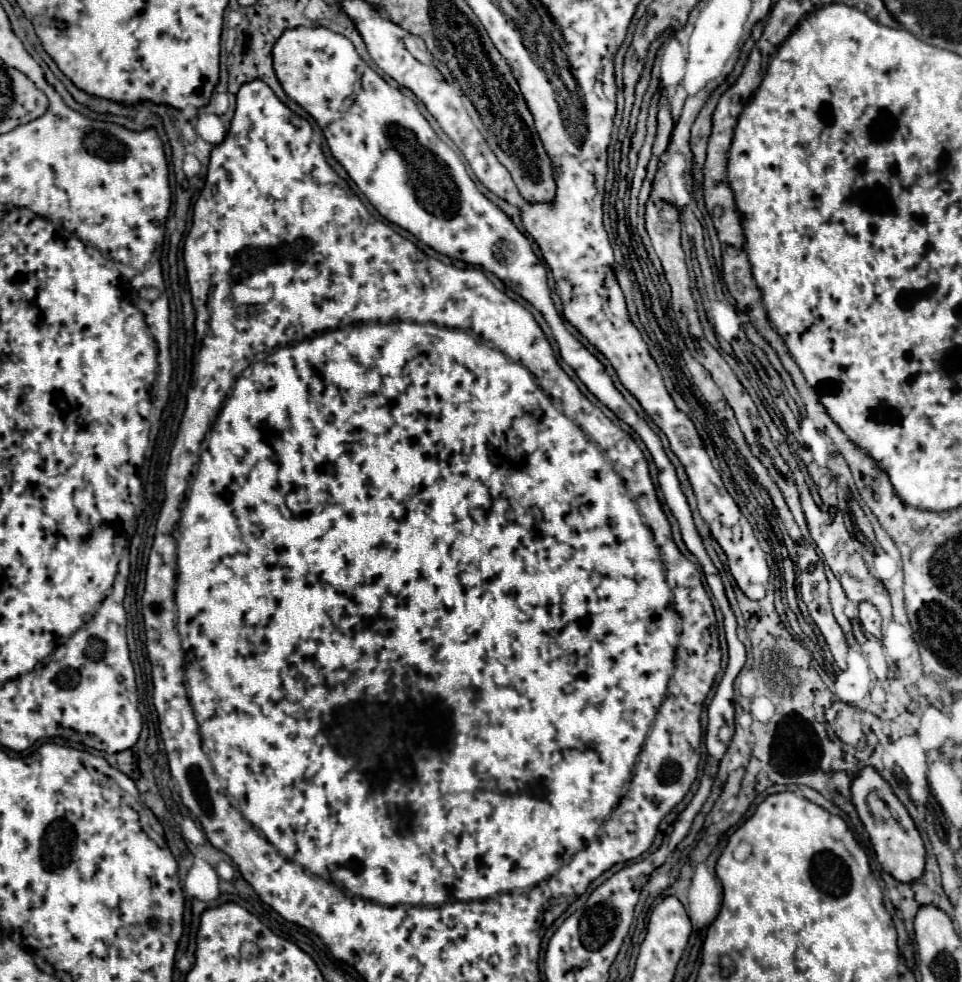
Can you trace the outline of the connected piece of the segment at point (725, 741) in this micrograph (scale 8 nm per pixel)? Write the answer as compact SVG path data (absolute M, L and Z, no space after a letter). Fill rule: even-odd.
M295 27L291 31L283 31L283 35L277 39L273 47L273 67L285 93L317 121L317 125L323 129L333 157L343 165L343 169L349 173L355 185L365 193L369 203L387 221L407 229L421 243L429 245L437 253L447 255L451 259L461 259L471 265L481 265L483 269L495 273L511 291L519 293L525 301L539 309L547 319L549 327L553 329L553 337L559 343L561 359L569 367L573 367L577 377L603 405L607 405L643 439L659 469L659 487L665 495L665 503L669 505L673 517L679 523L683 543L701 563L707 585L723 613L723 629L729 645L729 663L707 707L709 723L705 733L705 745L709 755L709 767L705 767L705 771L715 771L735 731L733 681L745 665L745 647L737 639L737 621L725 597L719 571L711 563L703 547L703 541L693 525L687 499L679 487L675 467L671 465L669 457L661 447L661 439L645 421L637 417L631 405L613 387L613 381L605 367L599 363L599 359L573 333L567 331L562 316L557 313L549 297L547 271L533 253L529 239L513 225L507 213L503 213L491 199L479 193L473 179L467 175L467 169L461 163L461 159L455 155L451 147L447 147L437 137L429 121L419 113L417 103L413 99L405 97L399 89L393 89L357 55L353 43L347 37L327 27Z

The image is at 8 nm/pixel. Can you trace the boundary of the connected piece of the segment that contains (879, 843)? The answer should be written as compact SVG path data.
M865 767L853 781L851 793L853 793L853 805L857 807L859 817L871 837L881 867L901 883L913 883L921 879L925 869L925 845L913 819L909 817L903 803L895 797L889 783L875 769Z

